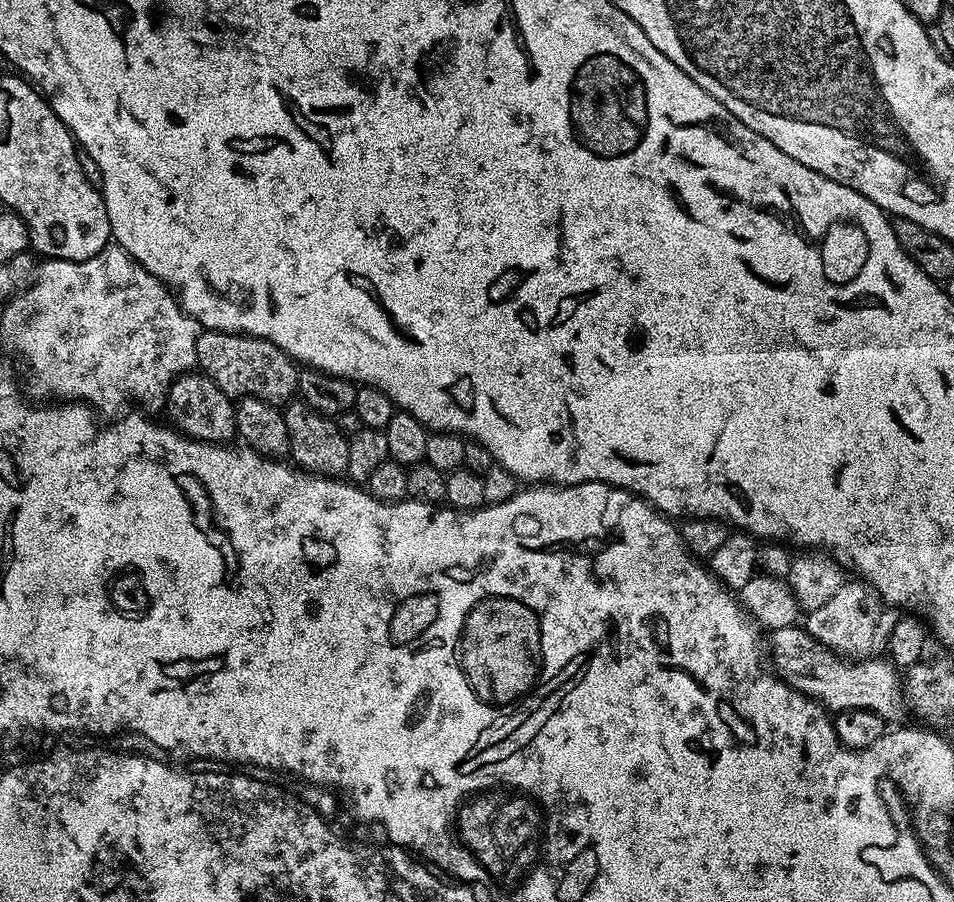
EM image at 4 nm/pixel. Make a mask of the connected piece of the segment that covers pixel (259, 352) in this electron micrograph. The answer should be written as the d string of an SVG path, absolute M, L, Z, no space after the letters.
M201 331L196 362L199 371L209 376L227 396L233 398L253 396L267 404L284 406L297 395L300 387L300 372L294 361L281 348L274 346L274 342L260 340L256 336L234 336L230 332Z

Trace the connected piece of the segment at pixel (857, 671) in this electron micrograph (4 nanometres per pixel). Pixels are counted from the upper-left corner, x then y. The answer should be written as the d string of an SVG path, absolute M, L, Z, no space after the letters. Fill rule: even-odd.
M802 626L780 628L771 633L770 639L770 660L772 656L771 667L775 675L803 696L809 696L829 713L865 708L878 714L885 722L892 722L900 715L905 715L902 676L896 665L887 659L849 660L838 656L818 643Z

